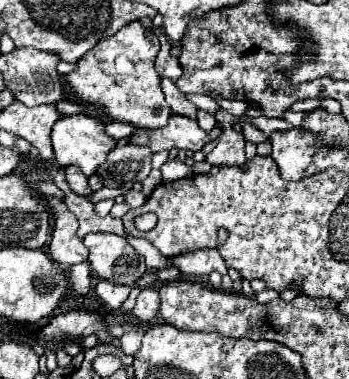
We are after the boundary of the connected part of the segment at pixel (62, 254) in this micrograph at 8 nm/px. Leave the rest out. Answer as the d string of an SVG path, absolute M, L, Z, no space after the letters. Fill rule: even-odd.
M51 197L49 203L53 205L57 217L53 239L49 243L49 255L63 265L75 265L87 261L87 249L83 245L83 239L77 237L79 227L77 217L67 209L65 201Z

